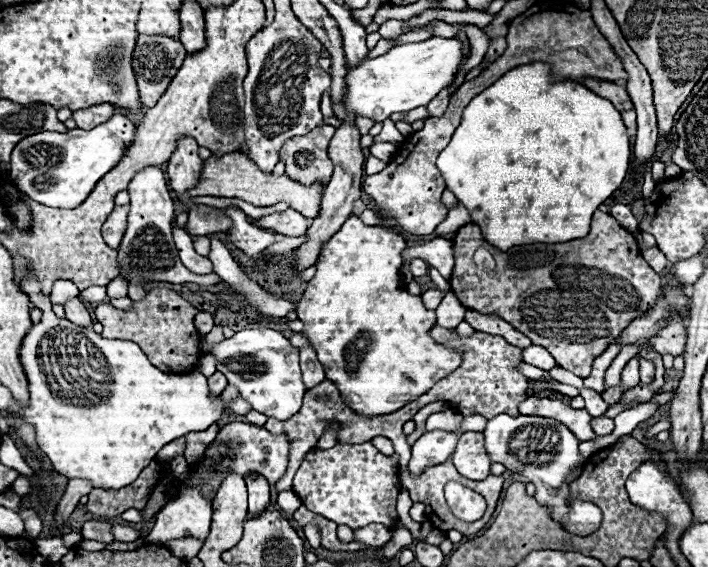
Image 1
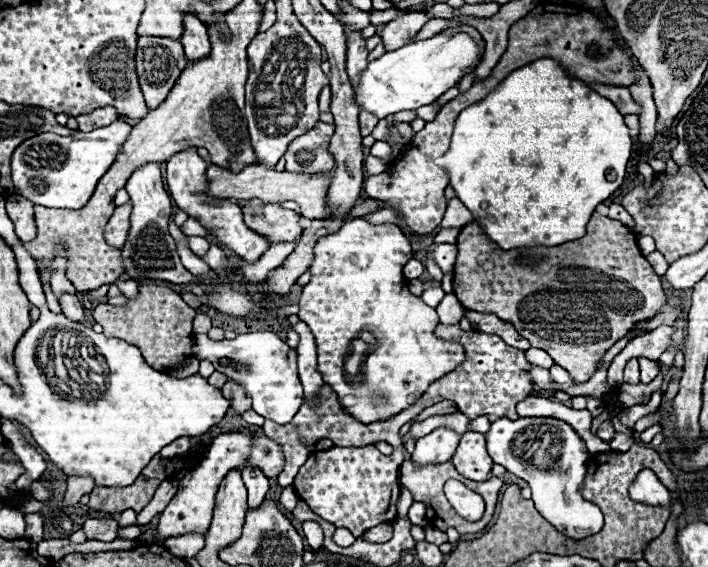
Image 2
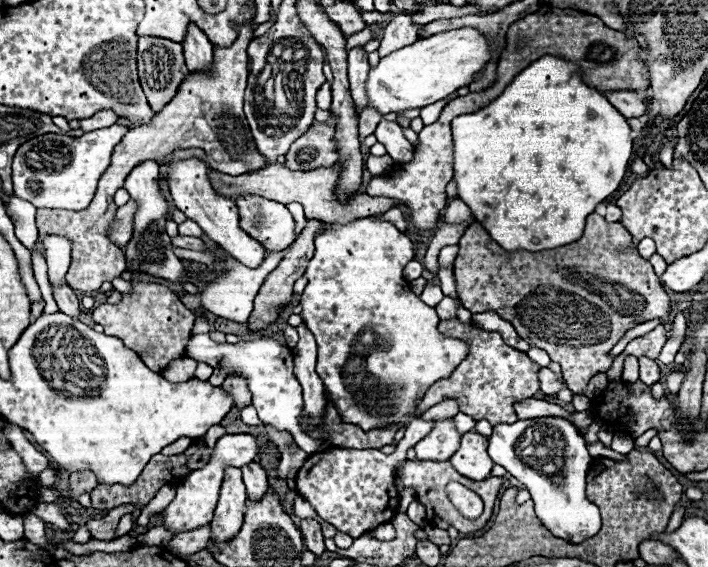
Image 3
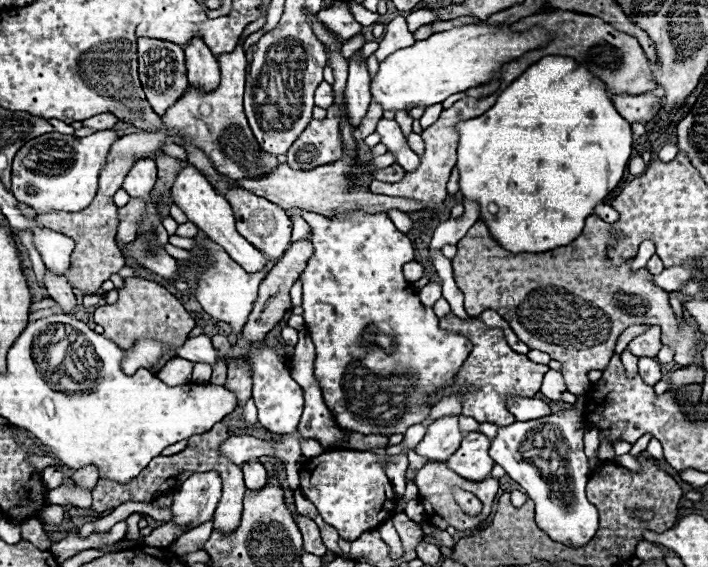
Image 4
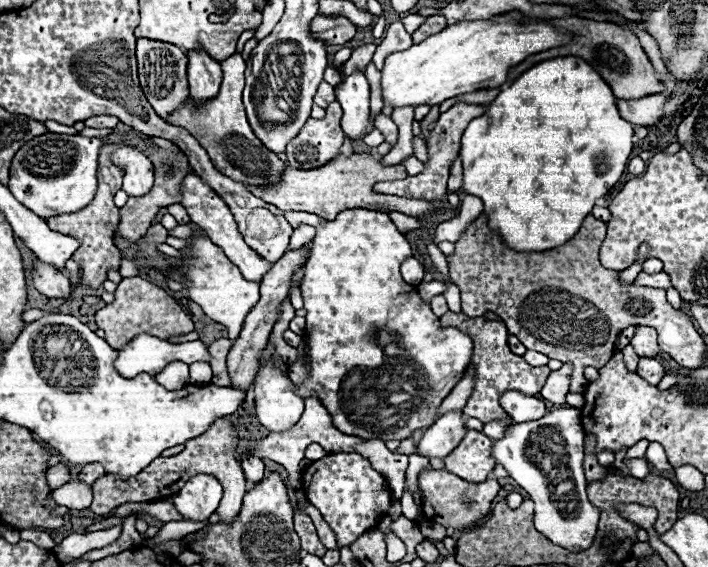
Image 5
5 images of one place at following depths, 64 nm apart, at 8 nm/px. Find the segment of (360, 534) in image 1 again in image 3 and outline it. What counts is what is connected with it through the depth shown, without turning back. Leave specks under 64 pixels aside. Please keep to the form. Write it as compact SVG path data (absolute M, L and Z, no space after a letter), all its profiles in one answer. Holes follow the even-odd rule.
M386 522L386 524L380 524L378 528L374 528L374 530L372 530L372 536L374 536L376 540L394 540L396 532L394 532L392 524Z

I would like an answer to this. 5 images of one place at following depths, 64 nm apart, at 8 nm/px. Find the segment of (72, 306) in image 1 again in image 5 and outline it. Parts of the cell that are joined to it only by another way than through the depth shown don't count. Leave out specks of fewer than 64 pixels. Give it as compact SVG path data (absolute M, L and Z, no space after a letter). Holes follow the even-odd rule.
M38 262L32 276L34 276L34 286L36 286L36 290L40 290L40 294L44 294L48 298L60 298L60 300L70 298L72 284L70 284L68 276L64 276L54 266Z

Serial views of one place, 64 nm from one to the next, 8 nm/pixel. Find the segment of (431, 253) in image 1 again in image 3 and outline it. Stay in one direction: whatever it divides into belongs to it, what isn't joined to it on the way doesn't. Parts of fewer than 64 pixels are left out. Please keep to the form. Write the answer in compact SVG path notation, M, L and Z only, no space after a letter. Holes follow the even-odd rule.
M454 244L454 246L444 246L444 248L440 250L440 254L438 254L440 266L452 266L456 254L458 254L458 246L456 246L456 244Z

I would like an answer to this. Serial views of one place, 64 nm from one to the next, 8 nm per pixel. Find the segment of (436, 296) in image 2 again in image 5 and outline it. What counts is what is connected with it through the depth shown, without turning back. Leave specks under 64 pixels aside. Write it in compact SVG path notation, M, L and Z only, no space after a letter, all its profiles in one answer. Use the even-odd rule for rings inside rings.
M432 280L432 282L426 282L426 284L420 284L418 286L418 292L420 292L420 298L430 304L434 296L442 294L444 292L444 282L438 282L438 280Z

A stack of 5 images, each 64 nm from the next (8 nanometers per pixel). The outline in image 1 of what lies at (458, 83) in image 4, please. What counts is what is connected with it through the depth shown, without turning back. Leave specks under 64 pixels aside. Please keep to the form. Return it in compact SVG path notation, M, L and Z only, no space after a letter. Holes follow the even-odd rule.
M432 36L424 42L400 44L382 56L366 58L360 66L348 70L344 108L356 116L384 122L394 112L408 112L418 106L426 106L442 88L446 88L458 66L464 60L464 48L454 38Z

